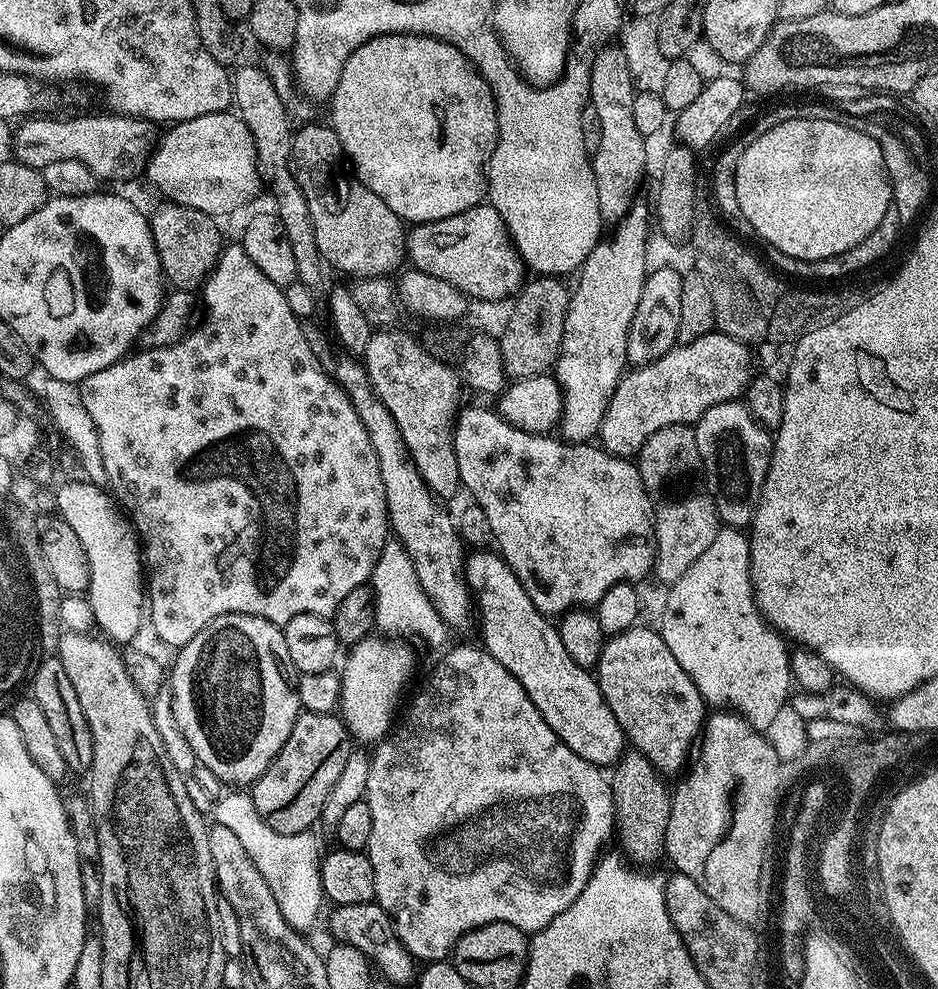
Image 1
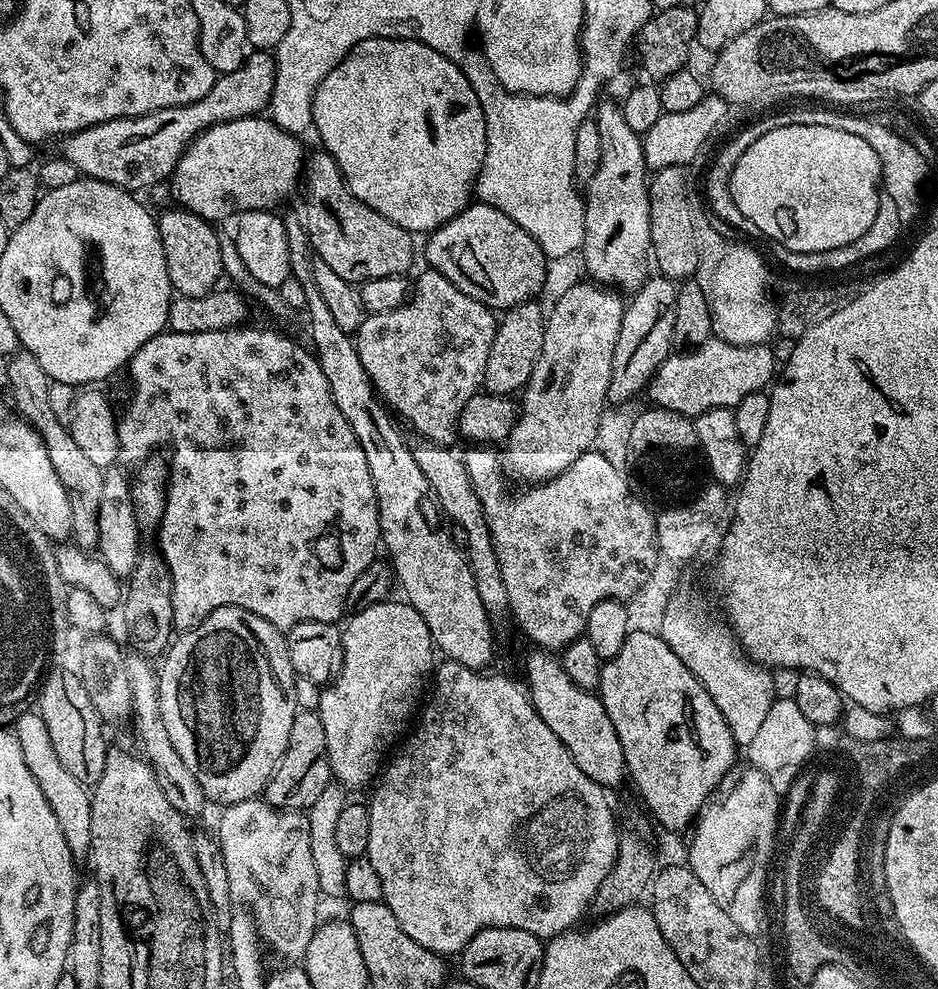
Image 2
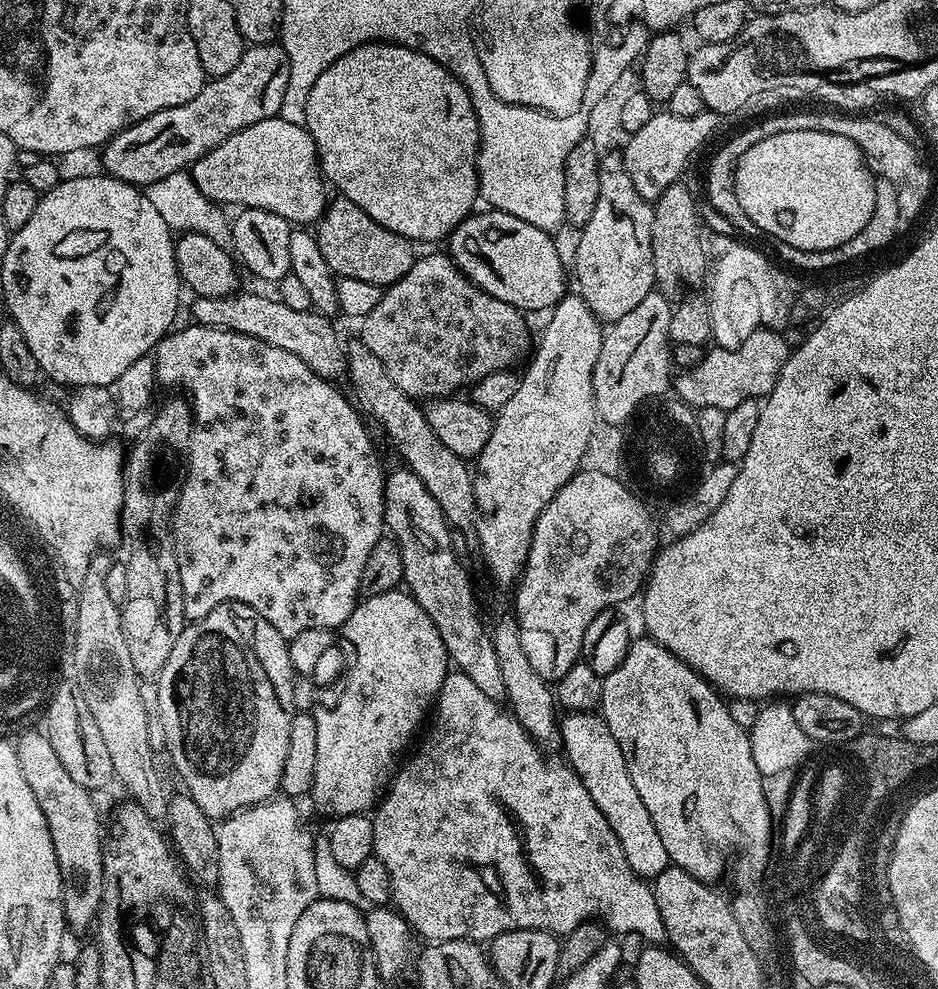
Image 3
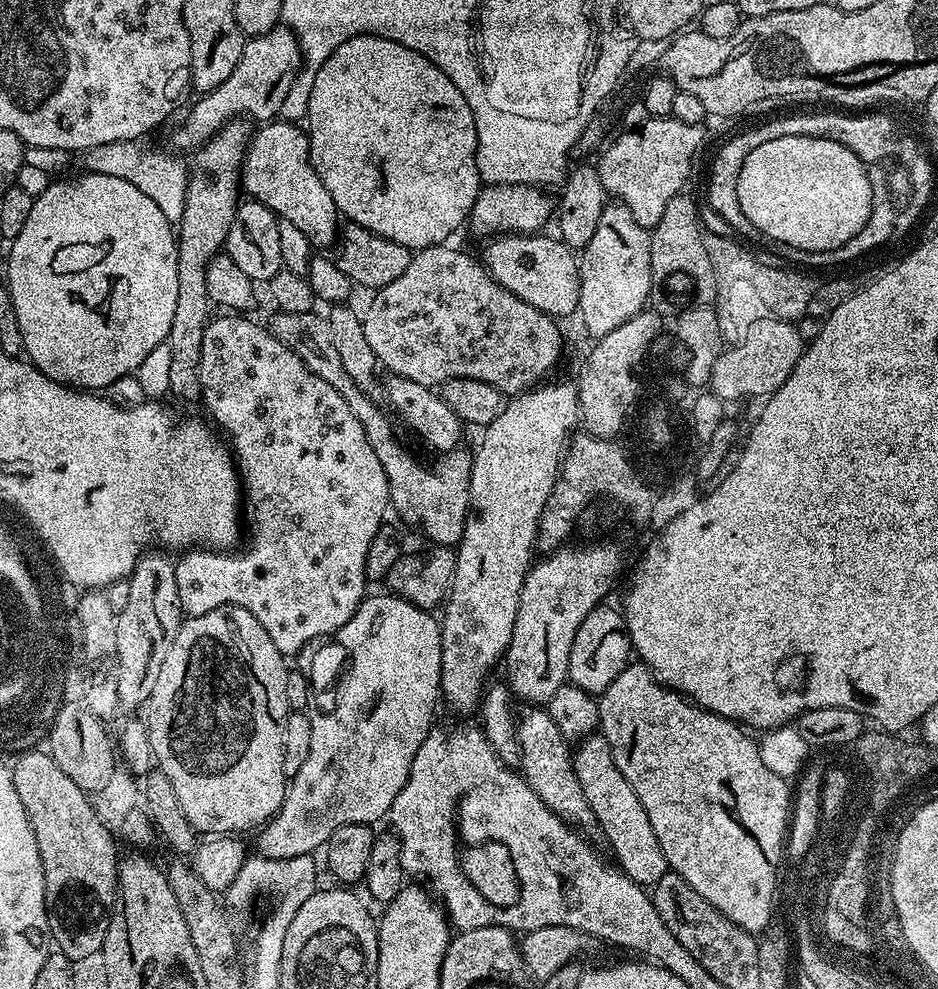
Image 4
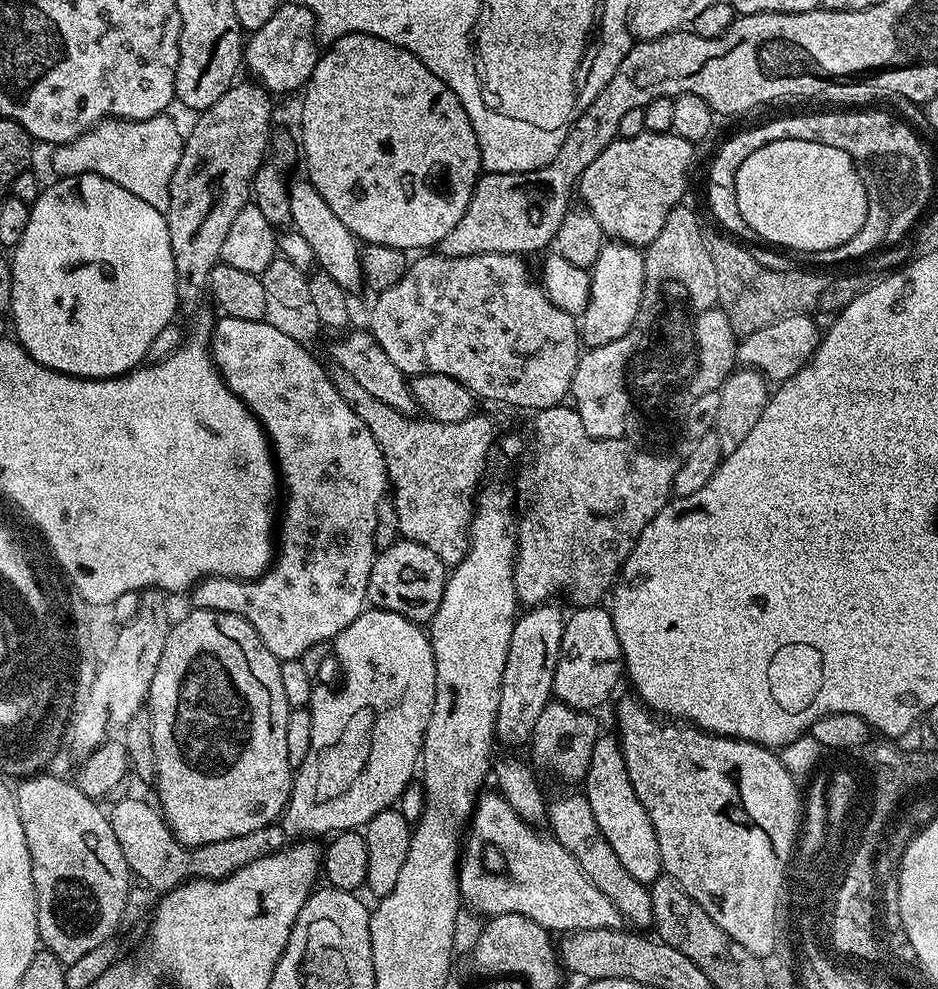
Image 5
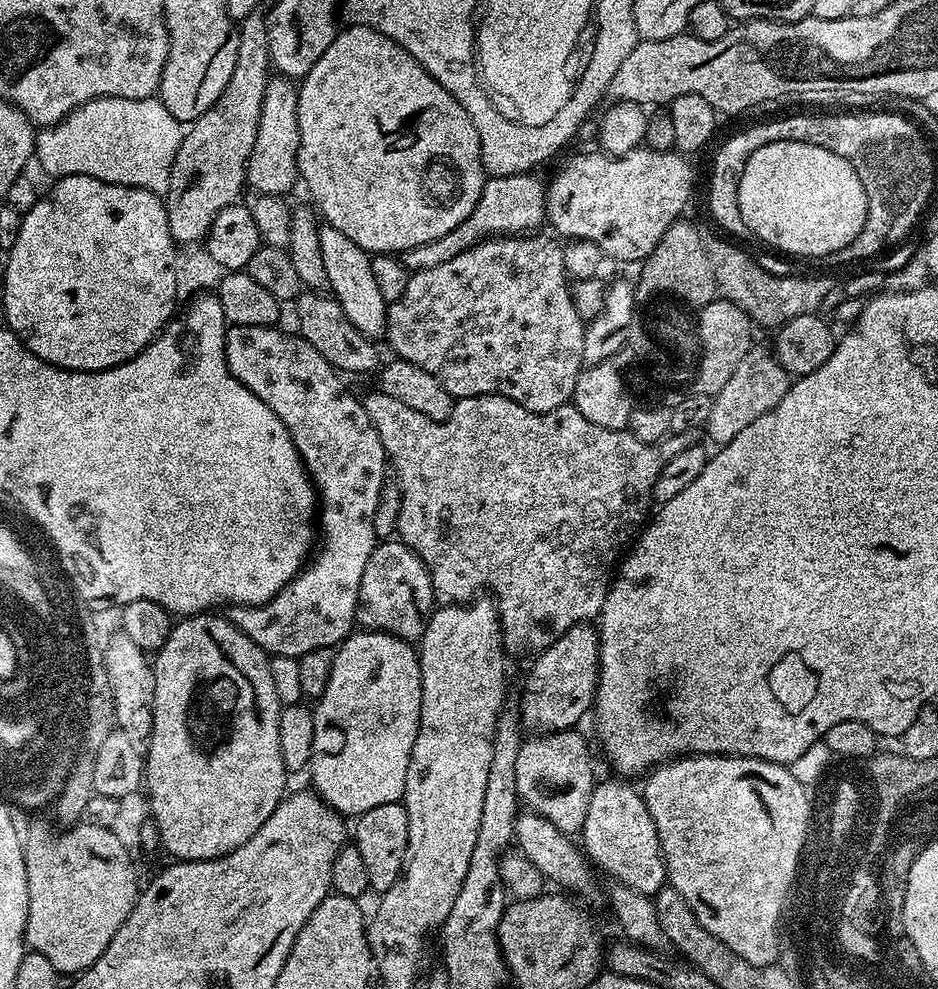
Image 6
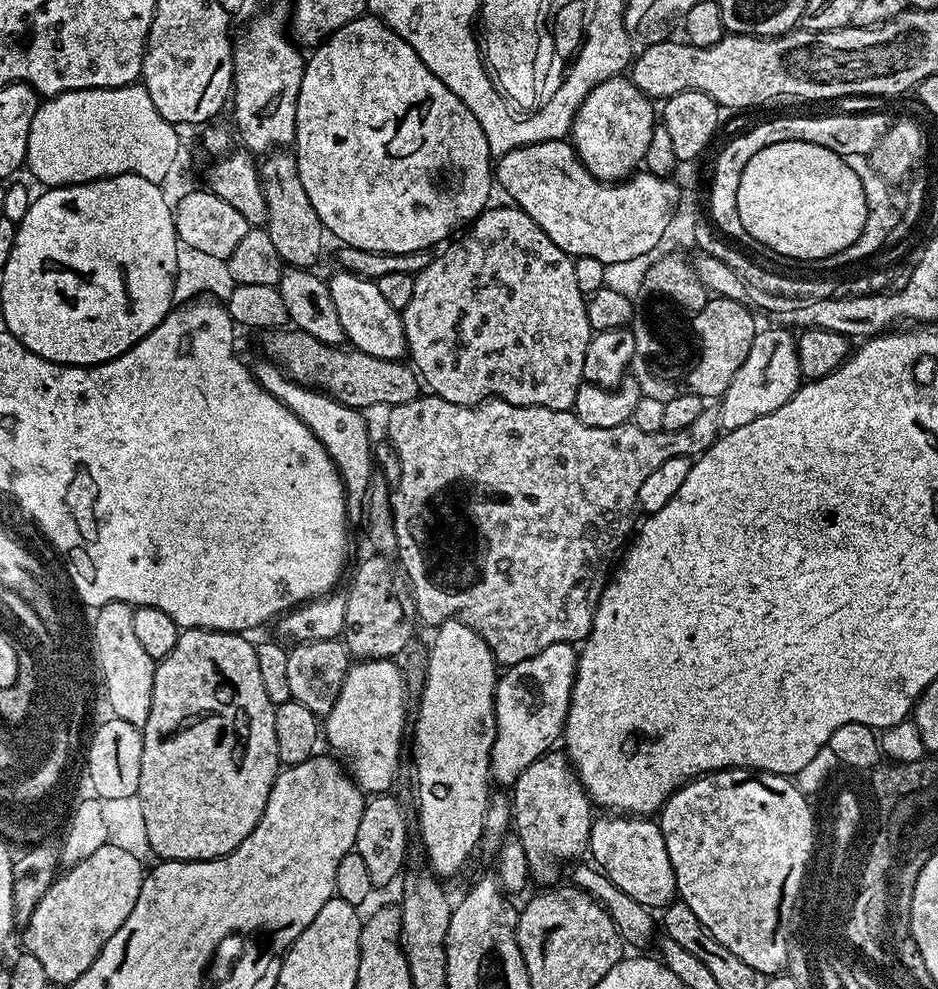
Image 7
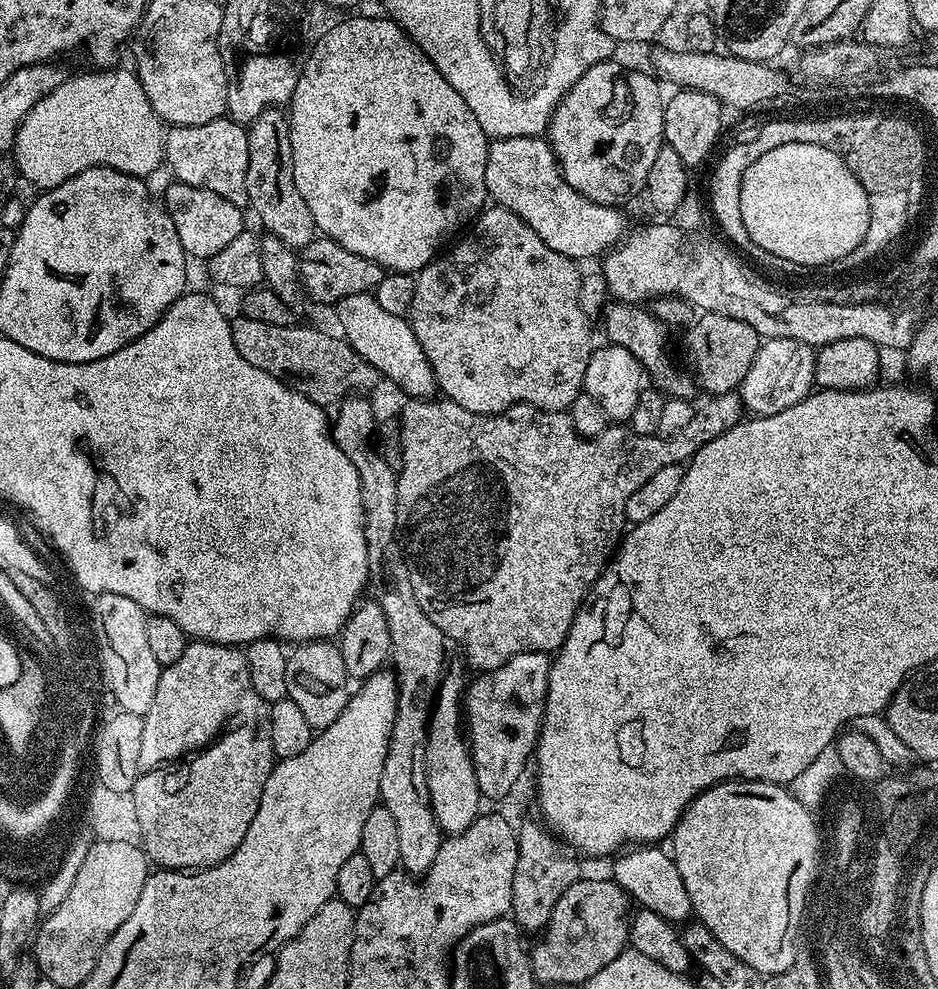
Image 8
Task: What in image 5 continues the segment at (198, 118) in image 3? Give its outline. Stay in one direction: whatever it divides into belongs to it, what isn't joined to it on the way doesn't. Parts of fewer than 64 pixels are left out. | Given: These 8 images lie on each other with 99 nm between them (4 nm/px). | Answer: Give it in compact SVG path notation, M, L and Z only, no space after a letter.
M299 2L281 3L276 12L257 32L247 37L242 64L253 72L255 79L268 89L269 93L296 92L307 85L314 66L320 60L322 48L318 43L316 19L311 10Z

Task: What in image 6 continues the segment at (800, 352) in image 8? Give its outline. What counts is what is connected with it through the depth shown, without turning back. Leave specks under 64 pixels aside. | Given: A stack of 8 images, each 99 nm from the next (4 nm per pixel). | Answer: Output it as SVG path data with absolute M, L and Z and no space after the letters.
M760 344L750 349L745 358L742 358L726 385L713 397L710 416L704 427L705 434L716 443L716 446L729 444L743 429L754 422L756 417L776 407L790 383L789 373L777 362L775 355Z

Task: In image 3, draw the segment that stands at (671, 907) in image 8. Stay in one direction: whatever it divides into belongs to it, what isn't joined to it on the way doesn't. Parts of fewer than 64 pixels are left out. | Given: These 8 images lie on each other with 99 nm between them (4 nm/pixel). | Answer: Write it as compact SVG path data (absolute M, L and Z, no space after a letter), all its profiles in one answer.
M569 711L565 716L568 717L565 720L563 717L558 724L558 739L564 743L563 755L568 767L576 772L582 786L586 786L586 794L590 794L594 806L602 810L610 830L614 830L615 837L622 844L622 854L626 854L630 870L649 882L655 880L662 870L670 866L666 846L662 846L662 838L658 838L658 830L654 830L654 821L642 803L638 790L634 790L634 782L630 782L626 758L622 758L622 750L618 750L618 742L614 742L610 726L606 726L603 716L595 711Z

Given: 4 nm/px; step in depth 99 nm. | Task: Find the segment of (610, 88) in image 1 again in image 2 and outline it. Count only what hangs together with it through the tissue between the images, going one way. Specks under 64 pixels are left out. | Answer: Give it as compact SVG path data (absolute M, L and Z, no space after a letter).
M601 99L594 109L594 119L598 134L602 134L602 158L598 158L594 178L586 184L584 268L595 283L624 294L635 294L649 279L652 251L644 142L641 133L630 130L617 101Z

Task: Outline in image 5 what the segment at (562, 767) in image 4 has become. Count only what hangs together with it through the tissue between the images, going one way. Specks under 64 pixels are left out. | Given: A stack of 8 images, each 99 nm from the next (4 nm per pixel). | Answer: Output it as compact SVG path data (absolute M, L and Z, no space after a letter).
M576 790L558 797L554 802L548 804L548 826L551 835L559 842L564 849L582 866L582 874L614 902L614 906L620 912L629 925L640 930L648 930L653 927L652 922L652 893L649 885L638 882L626 866L618 859L618 854L610 850L610 842L606 842L606 834L598 830L598 822L594 819L594 810L590 810L590 802L584 797L583 791Z

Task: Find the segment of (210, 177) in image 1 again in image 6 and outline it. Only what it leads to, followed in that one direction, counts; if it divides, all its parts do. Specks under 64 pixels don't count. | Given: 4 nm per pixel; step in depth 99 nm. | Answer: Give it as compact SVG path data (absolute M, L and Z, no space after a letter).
M324 224L320 230L320 241L322 242L322 262L326 262L326 278L331 295L342 306L346 318L362 334L366 334L369 340L376 342L388 331L388 306L389 301L382 298L378 285L374 279L372 269L372 256L359 248L342 230L334 230L334 226Z

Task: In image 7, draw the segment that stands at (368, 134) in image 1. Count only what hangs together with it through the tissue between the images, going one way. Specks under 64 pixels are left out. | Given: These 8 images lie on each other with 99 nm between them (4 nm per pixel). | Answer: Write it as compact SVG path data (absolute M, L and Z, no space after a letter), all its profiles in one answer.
M365 14L354 22L346 22L346 26L315 45L313 52L316 53L307 57L302 86L298 90L294 155L298 178L302 178L302 187L306 189L306 198L310 198L310 206L318 210L318 218L325 229L331 235L333 232L341 240L341 245L382 254L410 254L414 250L432 250L435 249L435 244L443 245L449 237L459 233L489 207L491 200L488 199L492 196L492 188L494 192L494 157L490 146L486 146L486 134L482 134L478 118L474 118L474 114L466 110L462 98L458 98L458 94L453 94L451 90L446 90L446 85L438 82L438 78L434 78L430 70L426 70L426 62L422 62L422 58L414 54L410 42L406 42L375 16Z

